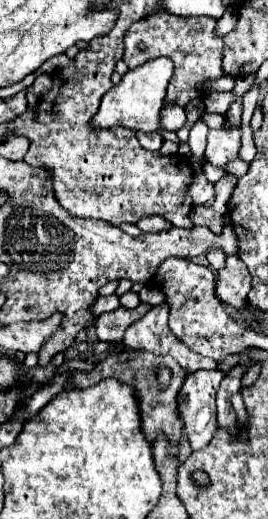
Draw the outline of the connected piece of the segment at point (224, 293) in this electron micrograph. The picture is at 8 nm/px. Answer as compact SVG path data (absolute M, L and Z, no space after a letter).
M237 255L227 257L225 269L217 273L217 297L233 309L245 309L249 289L251 275L245 269L245 263Z

